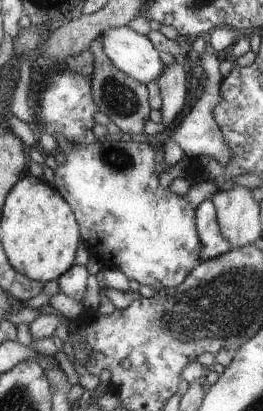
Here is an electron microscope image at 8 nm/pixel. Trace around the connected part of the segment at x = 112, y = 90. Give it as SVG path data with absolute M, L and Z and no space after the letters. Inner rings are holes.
M97 37L90 46L90 51L94 56L94 66L91 84L93 86L93 98L98 105L99 111L103 112L110 122L113 122L121 134L127 136L137 136L143 134L143 127L149 119L151 112L149 104L149 92L147 85L137 82L128 74L117 70L111 60L105 56L101 46L101 37Z

